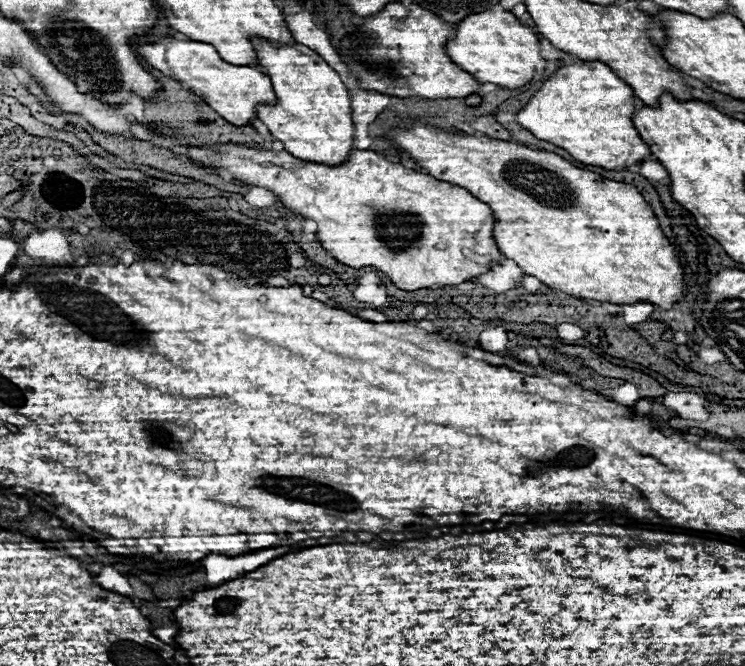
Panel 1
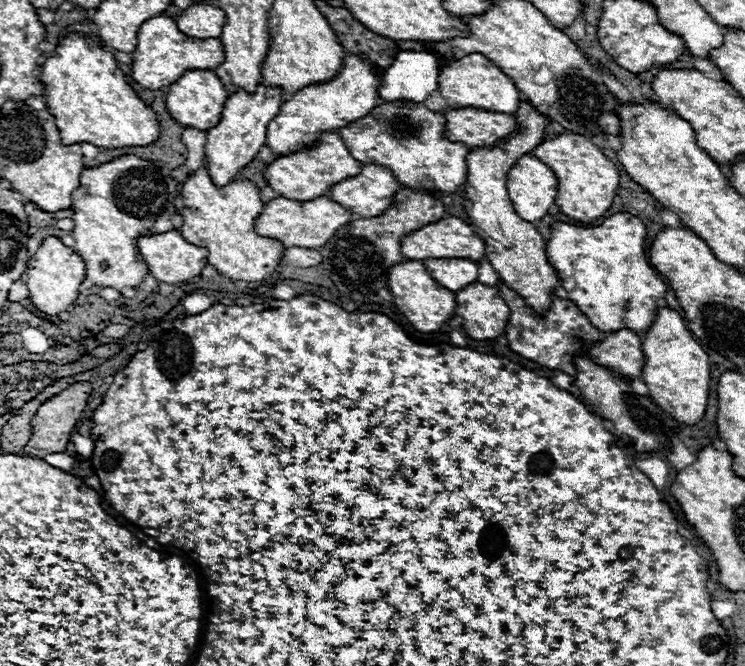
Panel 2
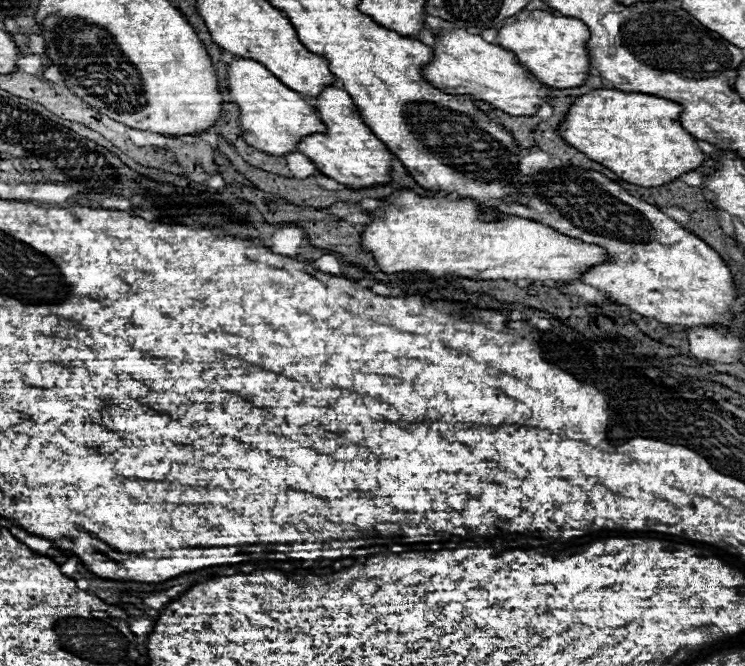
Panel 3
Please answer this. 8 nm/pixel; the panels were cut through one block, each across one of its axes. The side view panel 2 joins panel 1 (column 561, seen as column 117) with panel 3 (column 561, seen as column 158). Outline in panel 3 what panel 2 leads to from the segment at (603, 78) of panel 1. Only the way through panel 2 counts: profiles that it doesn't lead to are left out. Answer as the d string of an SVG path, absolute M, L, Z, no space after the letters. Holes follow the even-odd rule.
M592 90L580 96L570 108L560 126L560 134L570 146L604 164L622 180L646 188L664 186L698 170L708 158L682 128L680 114L680 104L652 94Z

